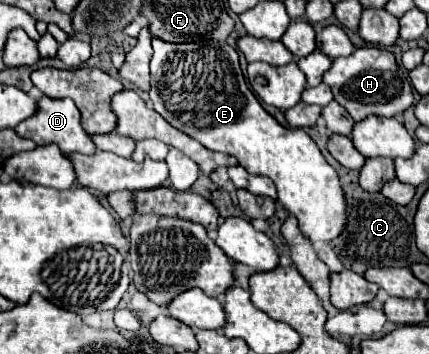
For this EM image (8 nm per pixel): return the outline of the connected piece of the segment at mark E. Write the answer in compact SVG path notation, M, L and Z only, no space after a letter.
M152 38L154 56L150 60L150 100L154 104L154 110L170 122L174 128L182 130L190 138L198 140L210 150L216 152L228 152L236 156L238 164L244 166L250 174L262 174L268 176L276 184L278 202L296 216L298 226L306 238L312 242L316 240L330 240L336 238L342 232L342 226L346 224L346 202L340 188L340 180L336 170L326 162L318 146L312 142L312 138L302 128L284 128L276 122L256 100L256 96L250 92L244 74L240 70L238 52L228 46L226 42L216 40L198 40L198 42L164 42L160 38Z

